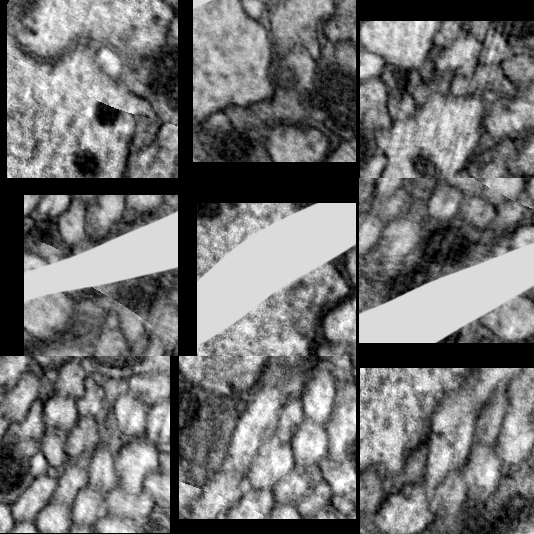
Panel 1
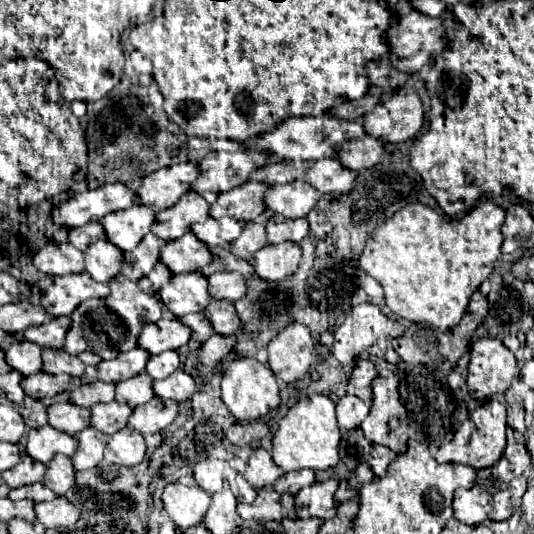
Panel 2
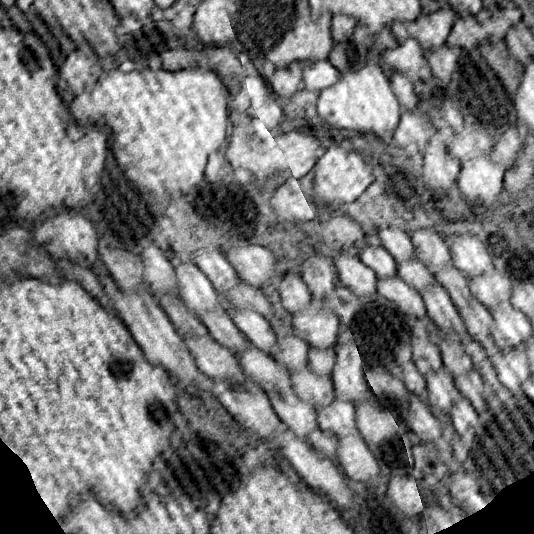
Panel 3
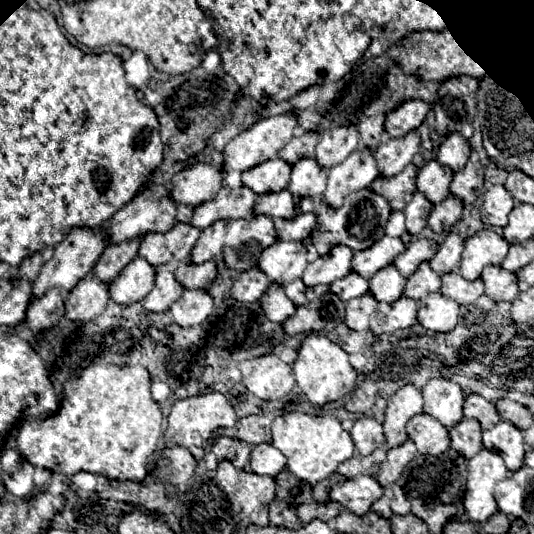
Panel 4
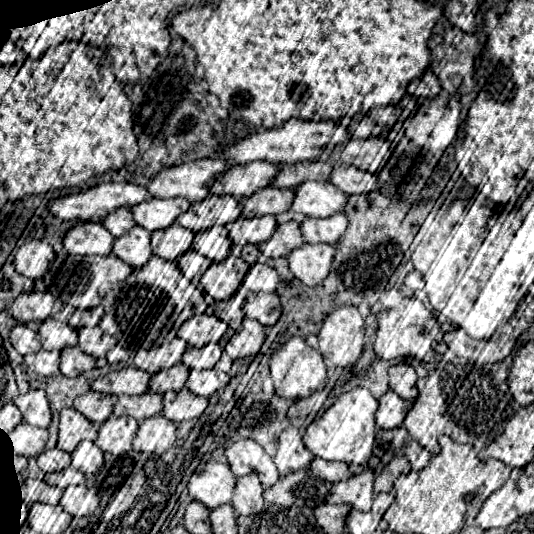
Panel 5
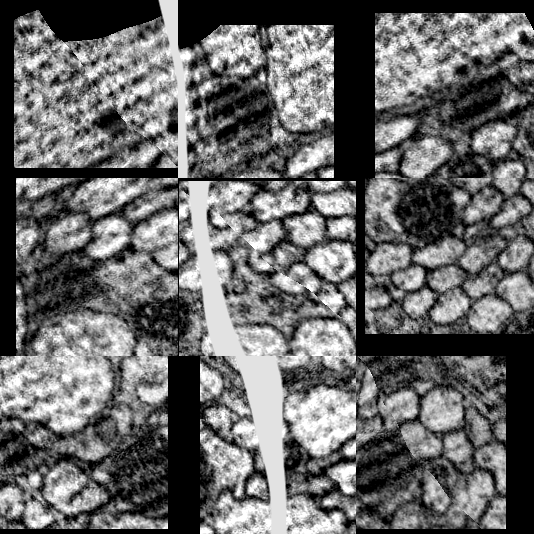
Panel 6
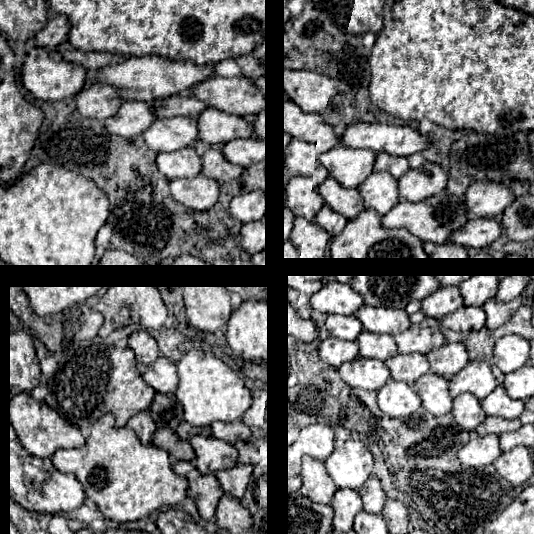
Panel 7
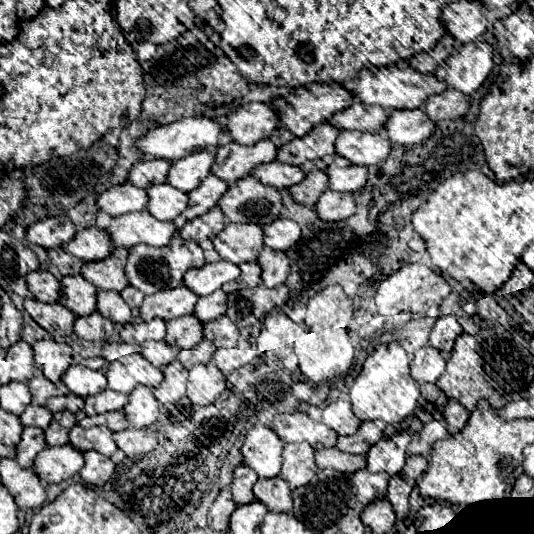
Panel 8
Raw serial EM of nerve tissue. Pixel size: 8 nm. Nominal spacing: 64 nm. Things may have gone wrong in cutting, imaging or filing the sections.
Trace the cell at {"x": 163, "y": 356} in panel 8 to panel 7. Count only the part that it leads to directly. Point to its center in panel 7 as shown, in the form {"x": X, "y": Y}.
{"x": 453, "y": 357}

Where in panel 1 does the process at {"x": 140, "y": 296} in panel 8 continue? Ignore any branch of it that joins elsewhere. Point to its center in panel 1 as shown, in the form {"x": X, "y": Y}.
{"x": 39, "y": 466}

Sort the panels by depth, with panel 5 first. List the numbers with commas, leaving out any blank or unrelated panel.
5, 3, 6, 7, 2, 1, 4, 8

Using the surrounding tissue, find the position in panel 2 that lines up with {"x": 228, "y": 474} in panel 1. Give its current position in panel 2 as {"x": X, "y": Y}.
{"x": 155, "y": 186}

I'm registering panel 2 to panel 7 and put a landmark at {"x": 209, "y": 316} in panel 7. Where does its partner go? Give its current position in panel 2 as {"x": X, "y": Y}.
{"x": 289, "y": 362}

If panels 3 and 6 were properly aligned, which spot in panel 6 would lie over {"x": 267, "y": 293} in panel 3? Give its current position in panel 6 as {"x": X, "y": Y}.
{"x": 239, "y": 244}

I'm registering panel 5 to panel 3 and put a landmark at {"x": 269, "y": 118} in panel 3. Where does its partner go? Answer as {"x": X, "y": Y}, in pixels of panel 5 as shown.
{"x": 386, "y": 345}

